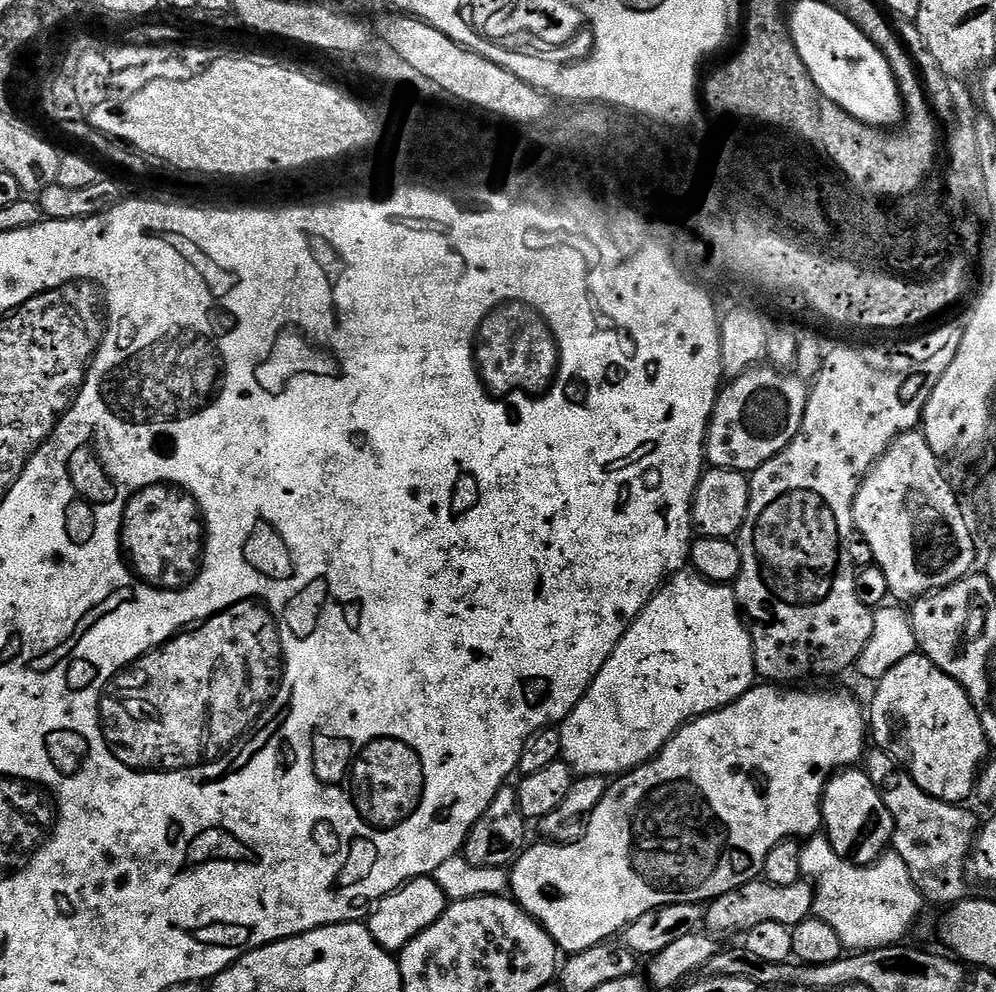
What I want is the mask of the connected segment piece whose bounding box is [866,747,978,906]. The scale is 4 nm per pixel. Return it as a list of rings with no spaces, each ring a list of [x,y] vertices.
[[[873,747],[866,756],[866,771],[874,782],[886,810],[890,810],[894,830],[891,847],[906,862],[914,886],[929,905],[951,906],[960,903],[969,895],[968,880],[964,868],[970,864],[970,849],[974,844],[974,833],[978,820],[967,812],[967,807],[947,804],[928,796],[914,782],[914,778],[885,749]]]

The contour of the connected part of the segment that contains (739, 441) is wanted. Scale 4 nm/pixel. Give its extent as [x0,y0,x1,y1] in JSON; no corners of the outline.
[704,366,808,474]

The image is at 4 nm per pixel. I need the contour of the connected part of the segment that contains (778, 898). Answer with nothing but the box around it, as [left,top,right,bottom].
[704,878,815,938]

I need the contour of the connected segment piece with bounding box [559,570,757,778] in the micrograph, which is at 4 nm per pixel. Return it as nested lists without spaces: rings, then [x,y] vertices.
[[[691,570],[678,572],[626,630],[578,706],[559,725],[561,757],[577,777],[619,777],[659,756],[689,721],[735,703],[755,685],[756,677],[753,640],[740,616],[735,589],[731,585],[711,584]]]

